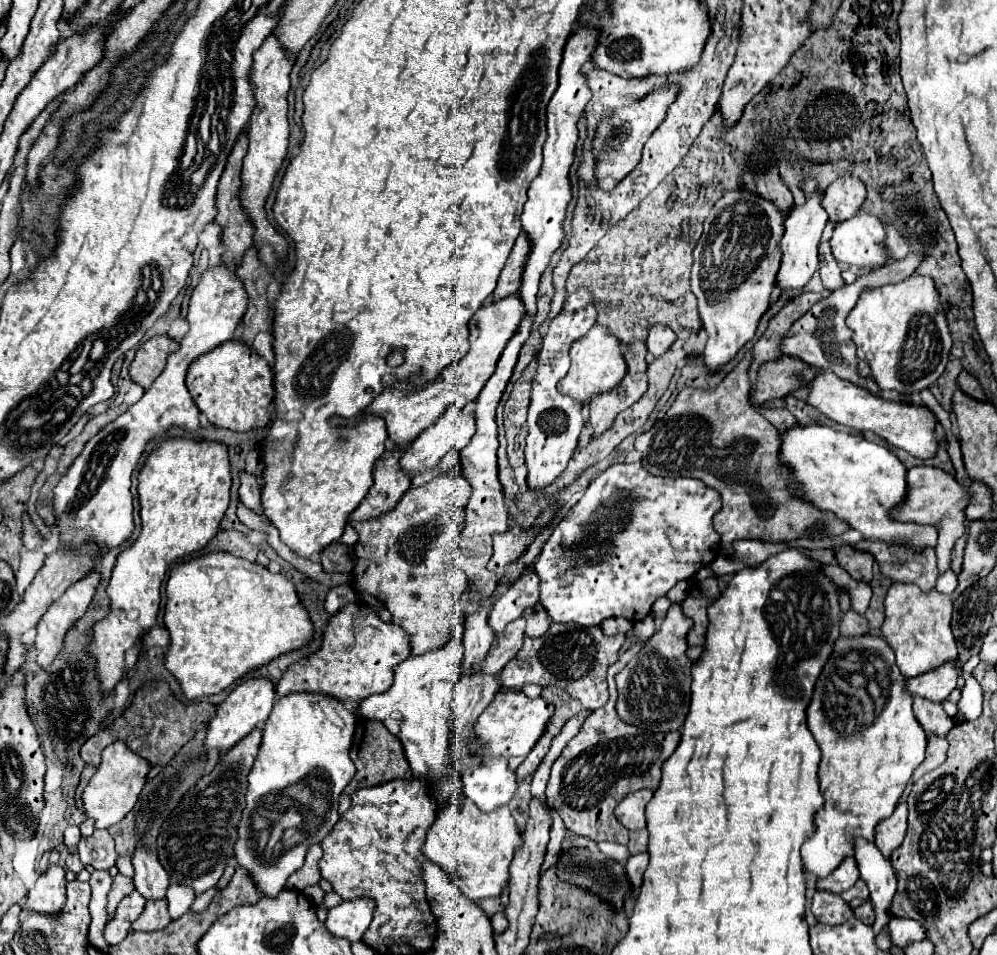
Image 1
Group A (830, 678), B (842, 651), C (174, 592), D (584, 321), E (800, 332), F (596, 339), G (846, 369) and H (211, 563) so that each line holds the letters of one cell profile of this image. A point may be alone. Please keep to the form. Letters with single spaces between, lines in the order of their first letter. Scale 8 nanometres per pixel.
A B
C H
D
E G
F

